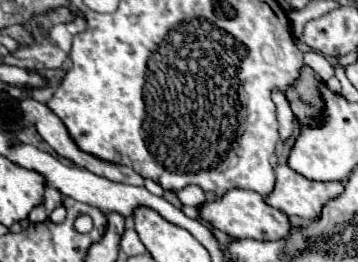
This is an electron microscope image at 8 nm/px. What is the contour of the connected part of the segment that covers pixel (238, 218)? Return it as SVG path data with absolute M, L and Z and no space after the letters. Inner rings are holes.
M229 190L221 198L207 200L197 210L201 214L201 220L209 222L213 228L219 228L221 232L225 232L225 234L229 234L233 238L275 240L275 238L287 236L287 232L291 228L291 224L287 222L287 216L281 210L267 206L263 202L263 196L261 194L255 194L251 190Z

